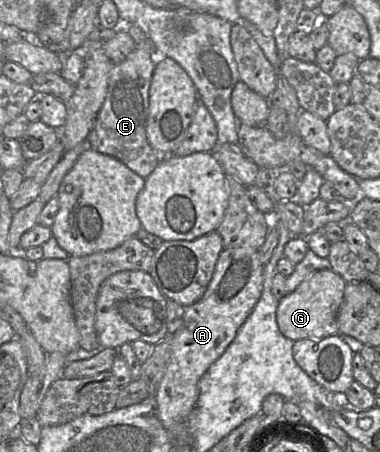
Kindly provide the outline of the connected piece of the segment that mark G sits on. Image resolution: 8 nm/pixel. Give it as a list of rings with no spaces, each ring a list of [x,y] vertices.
[[[322,269],[307,276],[297,288],[278,302],[276,321],[287,338],[323,339],[338,334],[337,315],[343,300],[346,282],[332,269]]]

